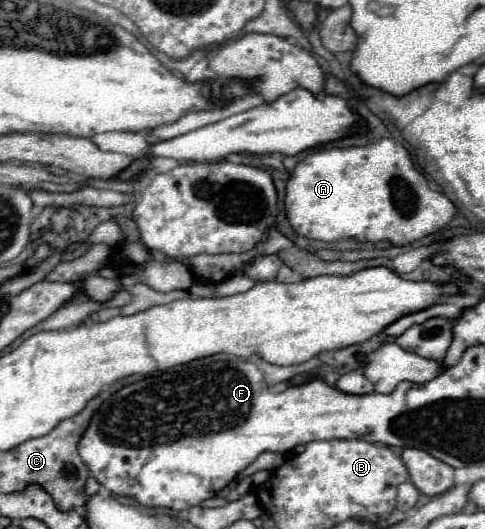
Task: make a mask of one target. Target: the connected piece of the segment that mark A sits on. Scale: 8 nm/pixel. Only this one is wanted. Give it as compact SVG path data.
M387 137L365 147L319 149L299 161L287 181L285 215L295 233L309 239L389 241L403 247L445 227L455 215L455 205L429 189L405 147Z

